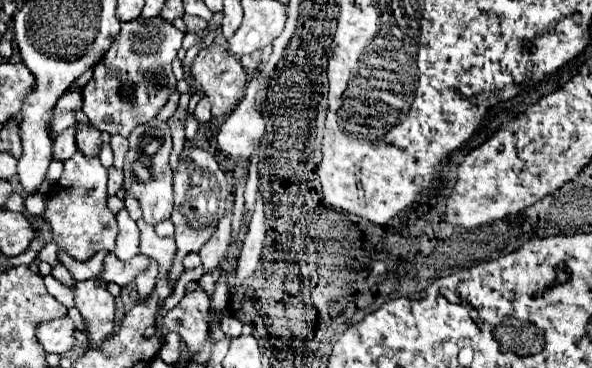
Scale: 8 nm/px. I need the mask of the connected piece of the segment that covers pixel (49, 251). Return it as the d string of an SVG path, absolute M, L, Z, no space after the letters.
M52 241L52 243L48 243L46 247L42 247L40 253L38 253L38 259L40 259L40 261L48 261L48 263L54 267L56 261L58 261L58 257L56 257L56 243Z

